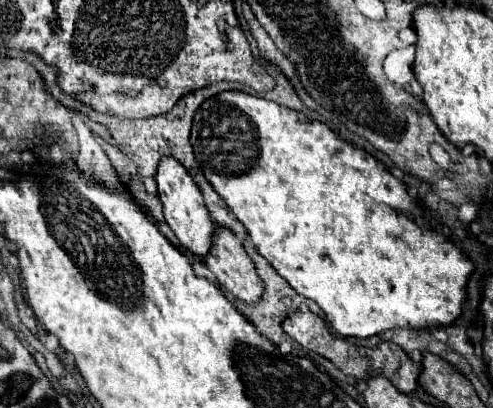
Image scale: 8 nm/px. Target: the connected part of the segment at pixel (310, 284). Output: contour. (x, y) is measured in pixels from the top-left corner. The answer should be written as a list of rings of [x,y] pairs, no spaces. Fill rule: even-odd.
[[[224,91],[218,93],[210,99],[206,99],[200,109],[194,115],[192,123],[192,133],[190,133],[190,143],[194,149],[194,157],[200,163],[202,173],[206,179],[212,183],[216,193],[224,197],[226,205],[230,211],[236,215],[236,219],[246,227],[252,243],[256,245],[258,253],[304,297],[316,301],[320,309],[326,313],[330,325],[344,337],[370,337],[394,327],[404,327],[404,329],[426,329],[430,325],[440,327],[454,323],[460,317],[462,311],[462,301],[466,297],[464,285],[468,275],[472,273],[472,263],[462,255],[458,247],[454,247],[450,241],[446,241],[444,235],[438,235],[424,223],[424,229],[420,221],[424,221],[416,199],[412,199],[400,179],[396,179],[380,161],[376,161],[370,153],[364,149],[356,149],[350,143],[342,141],[334,131],[330,131],[324,123],[308,119],[304,113],[298,113],[294,109],[288,109],[284,105],[278,105],[274,101],[258,99],[254,95],[242,93],[242,91]]]

